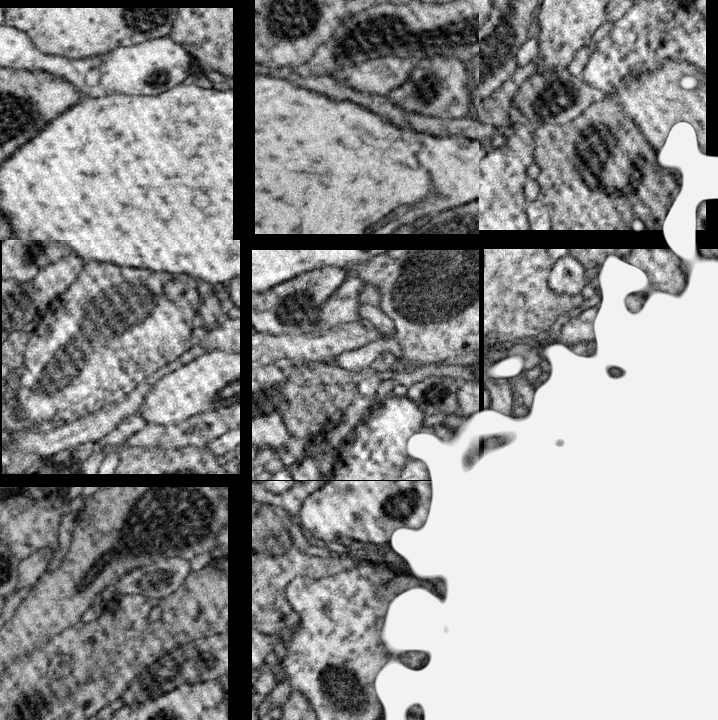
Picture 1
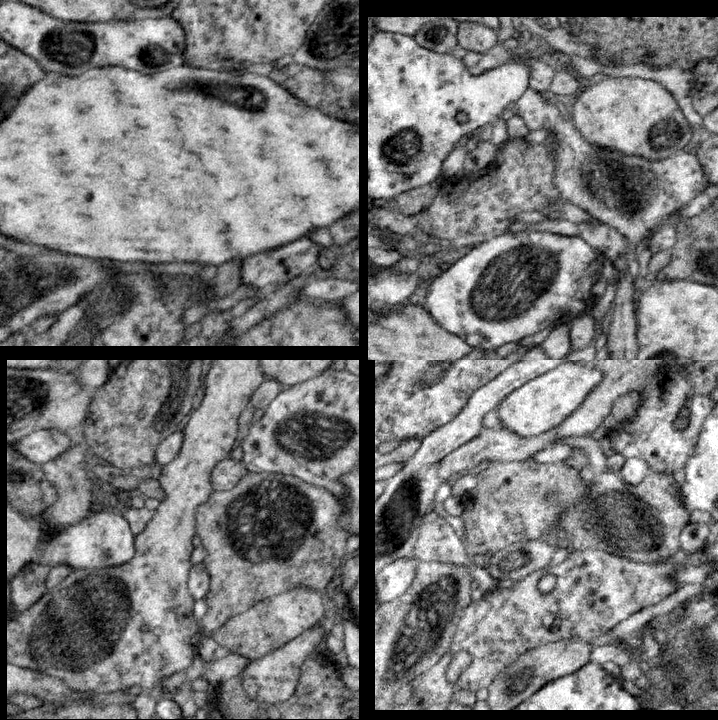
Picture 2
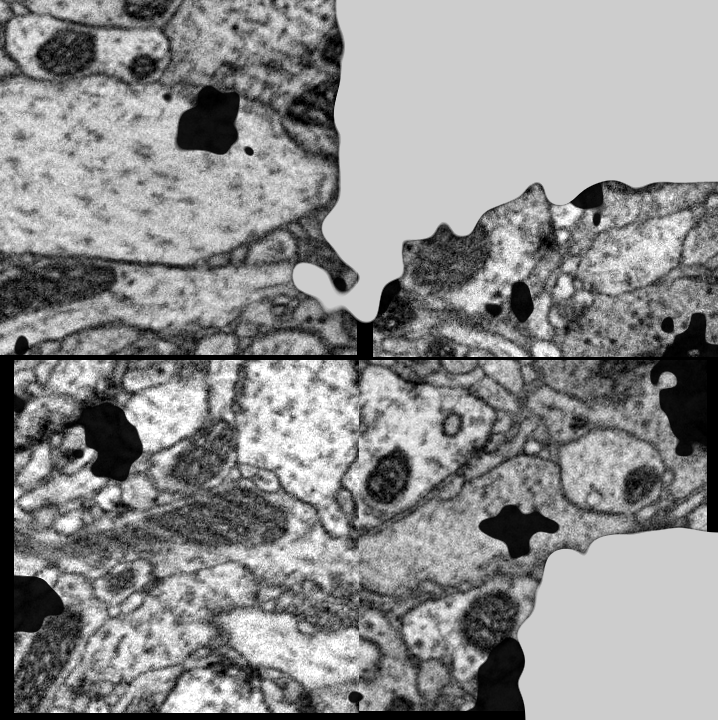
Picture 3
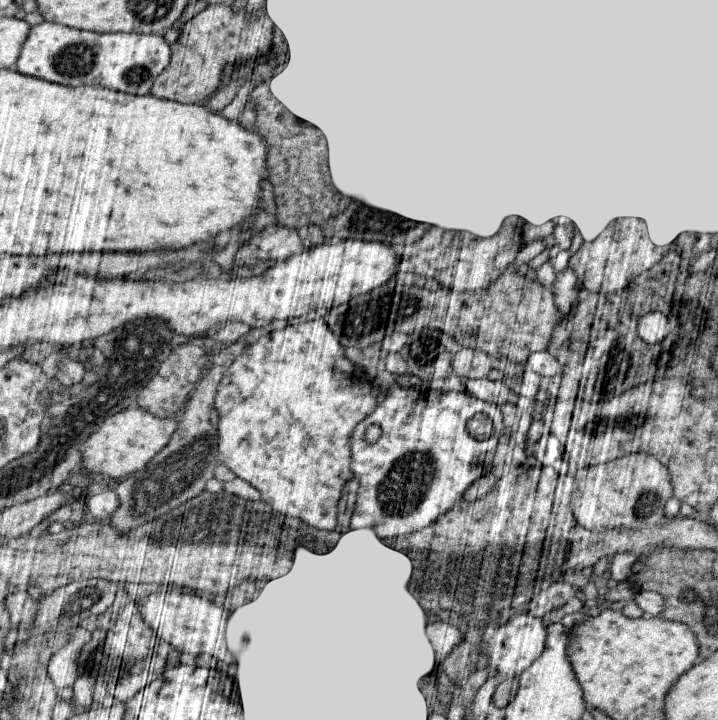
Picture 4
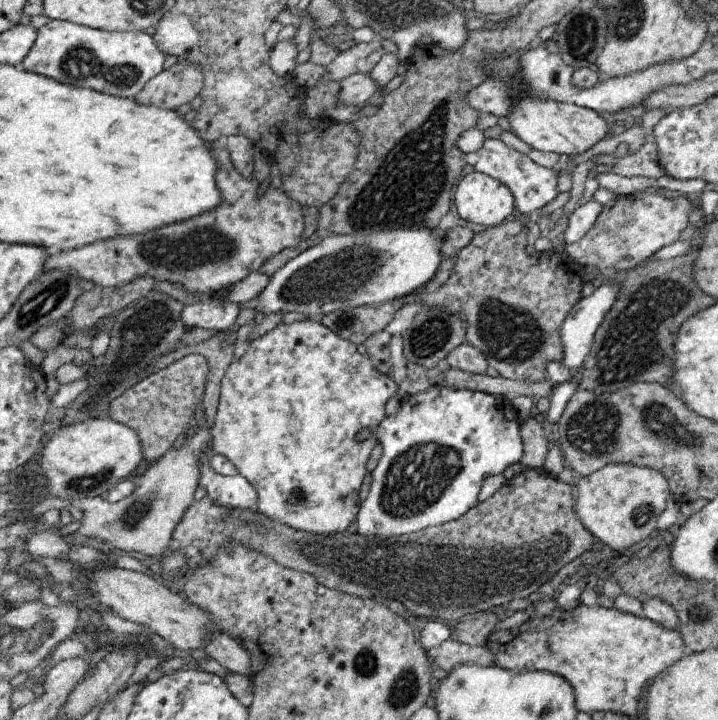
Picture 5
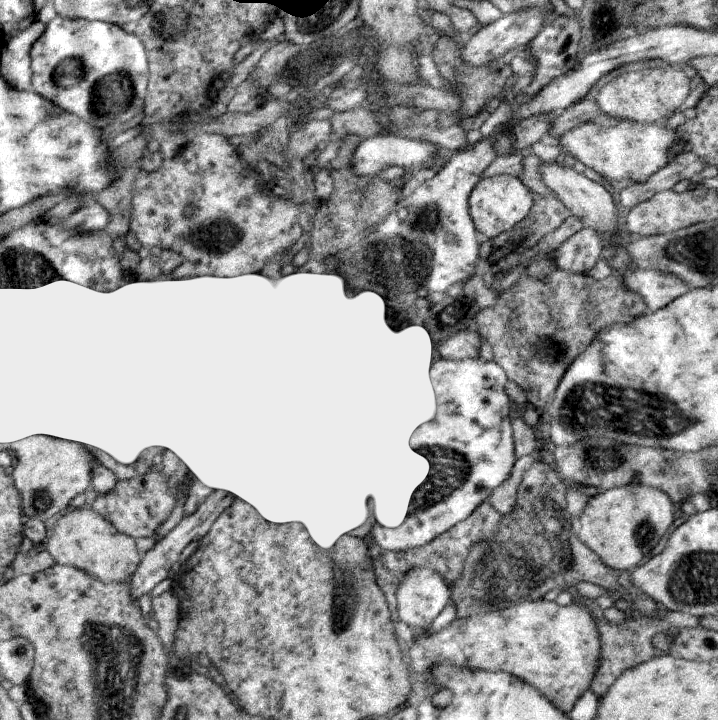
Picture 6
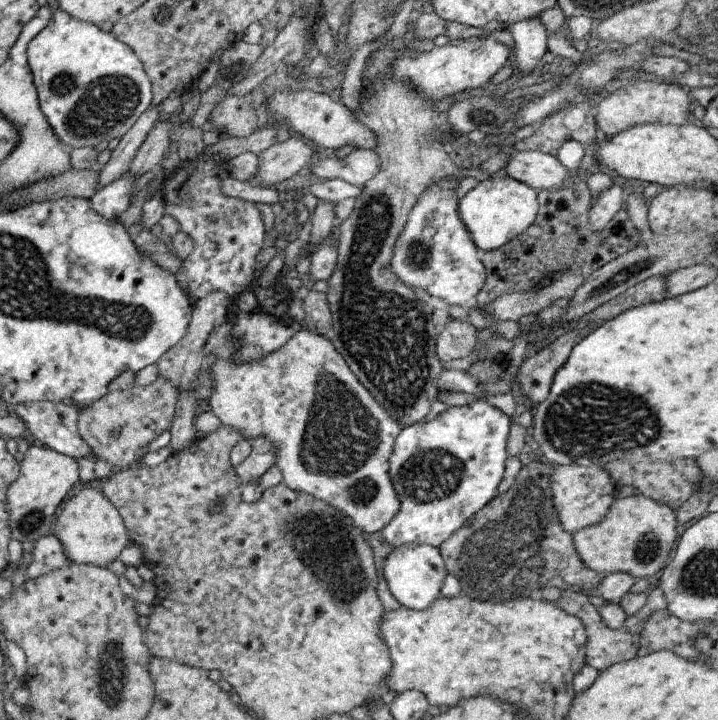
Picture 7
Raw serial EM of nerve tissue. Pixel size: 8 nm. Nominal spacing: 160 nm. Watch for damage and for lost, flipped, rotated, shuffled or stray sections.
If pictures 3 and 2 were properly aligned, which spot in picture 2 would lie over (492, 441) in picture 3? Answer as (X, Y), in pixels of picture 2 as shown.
(511, 106)

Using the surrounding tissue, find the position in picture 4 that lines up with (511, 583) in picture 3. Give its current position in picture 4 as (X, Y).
(522, 592)

